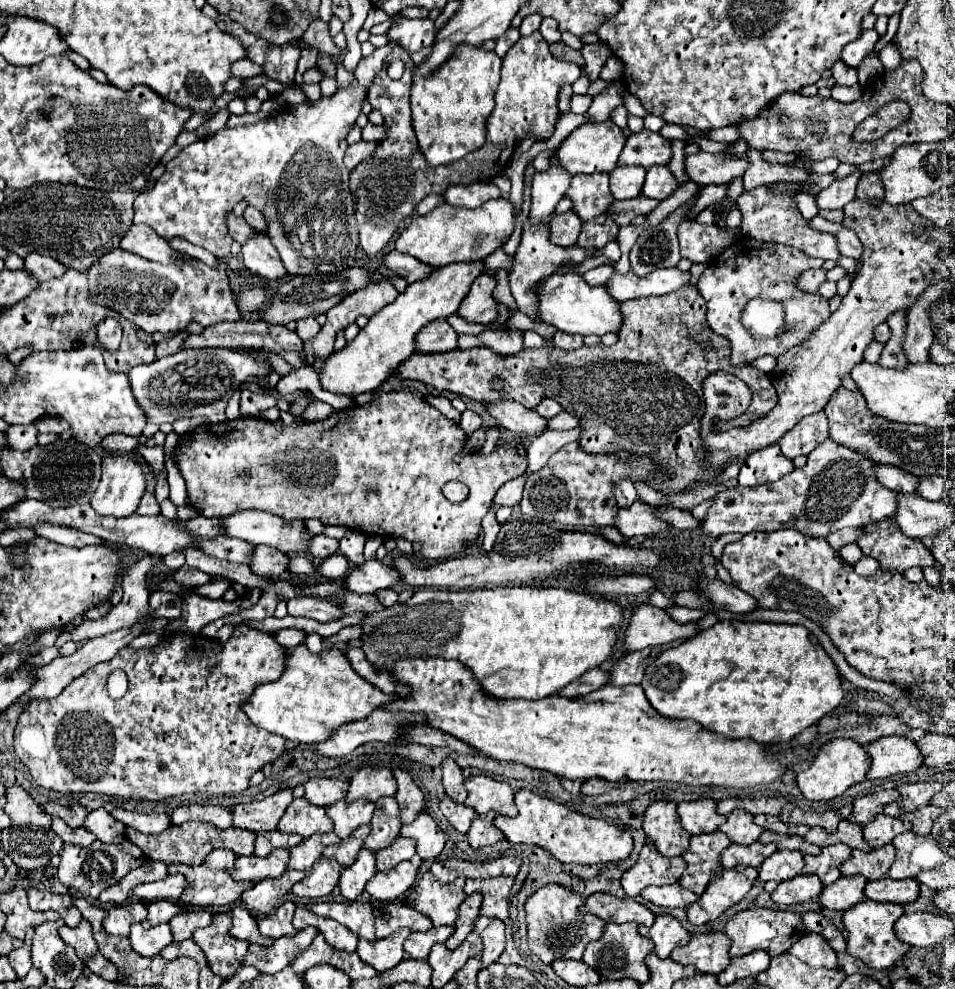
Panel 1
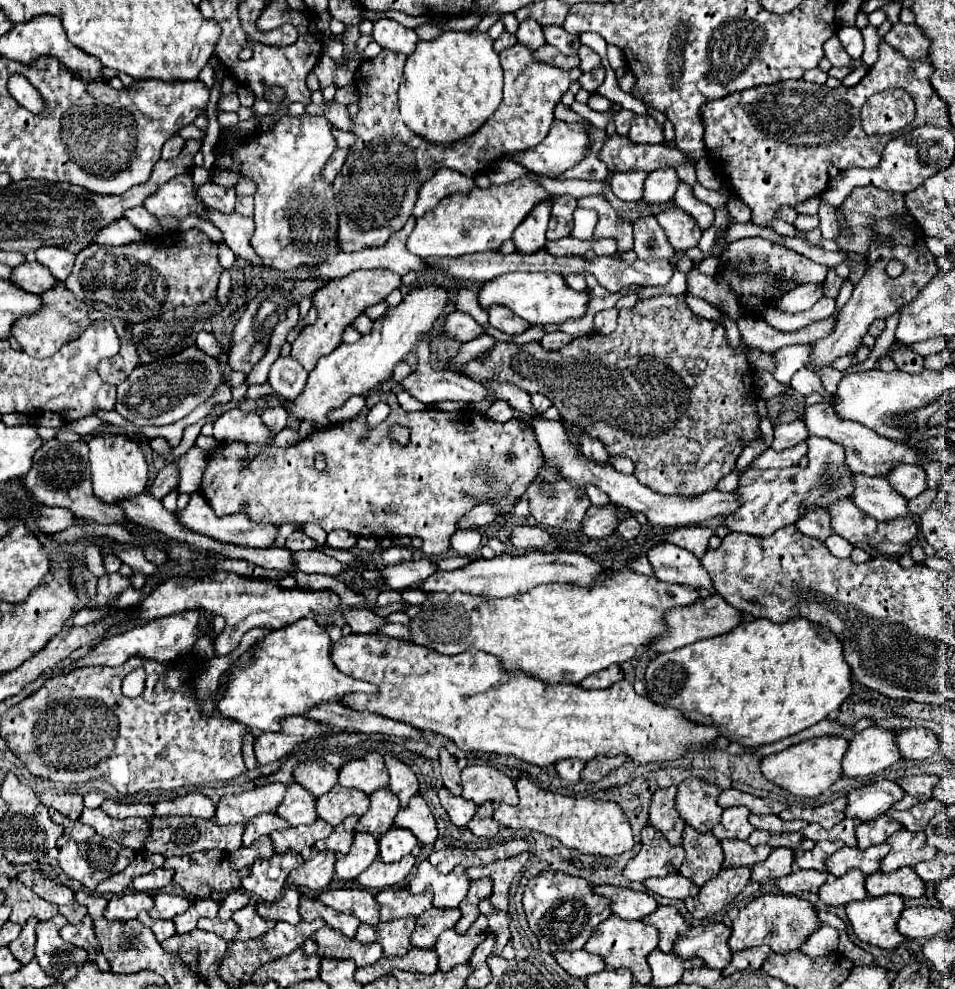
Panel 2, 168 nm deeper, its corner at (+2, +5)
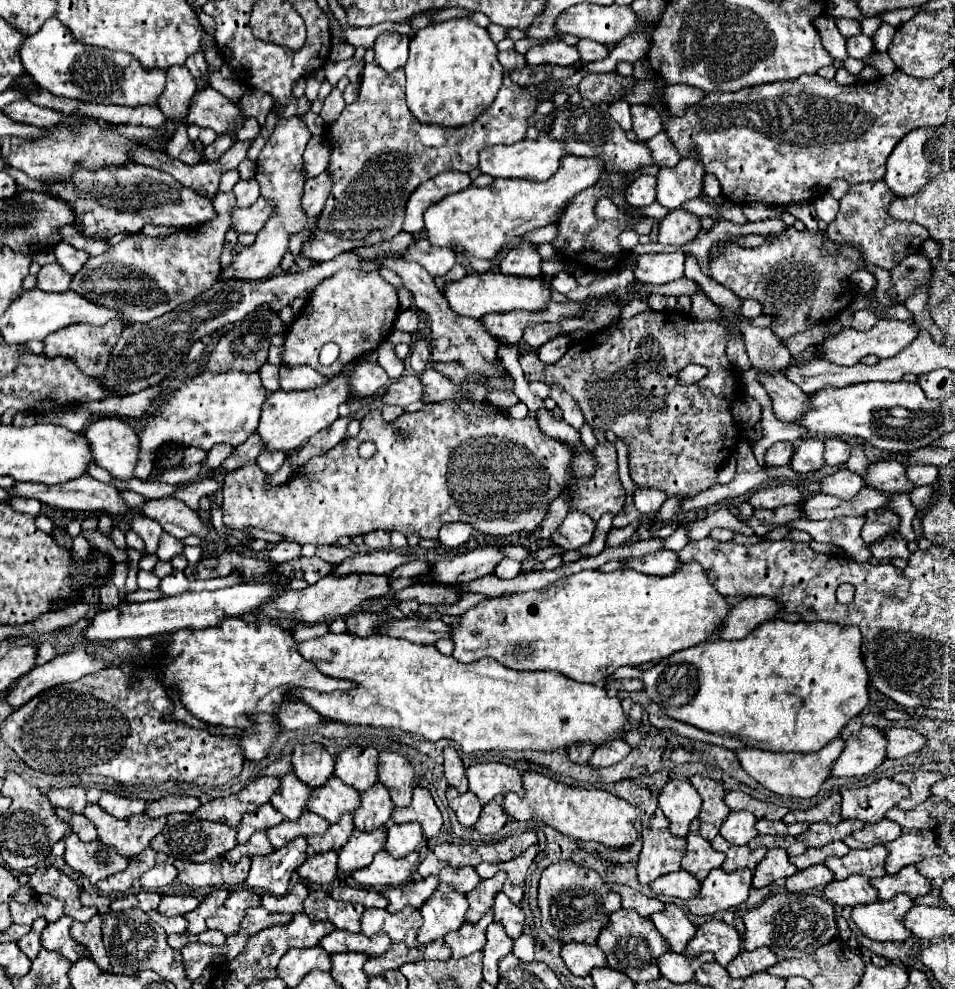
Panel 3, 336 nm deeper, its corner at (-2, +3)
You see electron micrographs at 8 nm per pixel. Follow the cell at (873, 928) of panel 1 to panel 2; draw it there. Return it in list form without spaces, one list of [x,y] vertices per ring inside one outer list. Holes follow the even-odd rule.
[[[897,894],[865,898],[847,904],[847,918],[855,936],[861,942],[877,946],[885,952],[895,950],[905,936],[897,932],[895,924],[903,912],[903,898]]]

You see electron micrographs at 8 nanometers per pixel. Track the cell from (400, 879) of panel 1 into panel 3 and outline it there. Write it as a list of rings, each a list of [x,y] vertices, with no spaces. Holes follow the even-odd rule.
[[[381,850],[375,854],[375,860],[361,870],[353,872],[353,878],[357,884],[365,888],[385,888],[385,886],[401,886],[413,866],[419,862],[419,854],[411,852],[403,858],[393,858],[387,850]]]

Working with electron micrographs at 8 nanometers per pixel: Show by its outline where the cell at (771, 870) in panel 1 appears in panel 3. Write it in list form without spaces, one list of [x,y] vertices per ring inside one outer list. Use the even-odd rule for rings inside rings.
[[[773,848],[765,854],[765,858],[757,864],[753,872],[753,888],[765,888],[779,878],[789,878],[797,872],[797,868],[789,862],[789,856],[781,848]]]

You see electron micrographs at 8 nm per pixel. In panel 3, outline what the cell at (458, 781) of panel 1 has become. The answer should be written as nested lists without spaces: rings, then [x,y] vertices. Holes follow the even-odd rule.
[[[445,746],[443,748],[443,756],[445,756],[445,762],[443,762],[443,768],[445,768],[445,778],[449,782],[449,786],[457,788],[461,794],[467,792],[467,778],[465,778],[465,768],[463,768],[463,762],[457,754],[455,748],[451,746]]]

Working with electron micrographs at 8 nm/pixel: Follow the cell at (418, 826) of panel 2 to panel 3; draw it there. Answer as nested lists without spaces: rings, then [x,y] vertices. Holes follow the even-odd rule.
[[[415,786],[413,788],[413,798],[411,804],[405,808],[395,808],[391,814],[391,820],[395,824],[405,824],[405,822],[419,822],[423,828],[425,838],[433,838],[441,830],[441,812],[433,802],[433,796],[427,788]]]

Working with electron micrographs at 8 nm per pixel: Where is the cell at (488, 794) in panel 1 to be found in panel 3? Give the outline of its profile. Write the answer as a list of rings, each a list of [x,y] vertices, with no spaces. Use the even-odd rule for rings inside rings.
[[[501,762],[473,764],[465,770],[465,776],[469,780],[469,790],[483,804],[493,800],[495,794],[507,794],[507,792],[515,792],[519,796],[525,794],[519,770]]]

